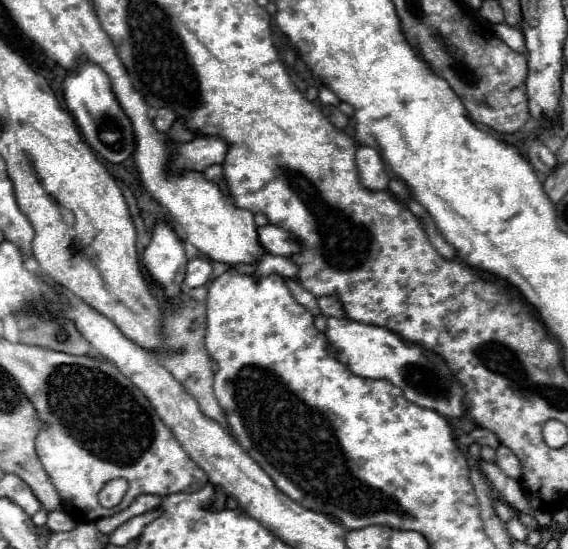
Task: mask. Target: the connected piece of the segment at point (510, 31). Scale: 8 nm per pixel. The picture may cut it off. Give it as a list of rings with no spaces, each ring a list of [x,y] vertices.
[[[497,24],[493,26],[493,32],[503,40],[507,42],[515,52],[525,52],[525,38],[523,38],[523,32],[517,30],[517,28],[511,28],[507,24]]]

